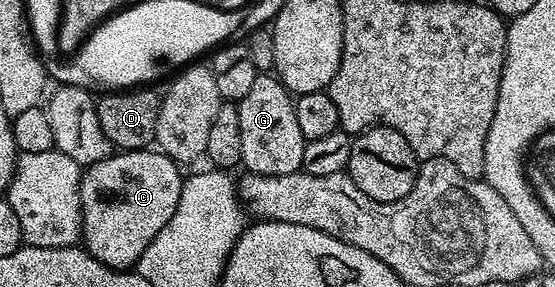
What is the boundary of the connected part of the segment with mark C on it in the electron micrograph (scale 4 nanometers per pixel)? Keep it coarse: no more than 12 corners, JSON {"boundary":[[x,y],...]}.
{"boundary":[[122,150],[80,182],[90,256],[133,269],[176,214],[161,150]]}

